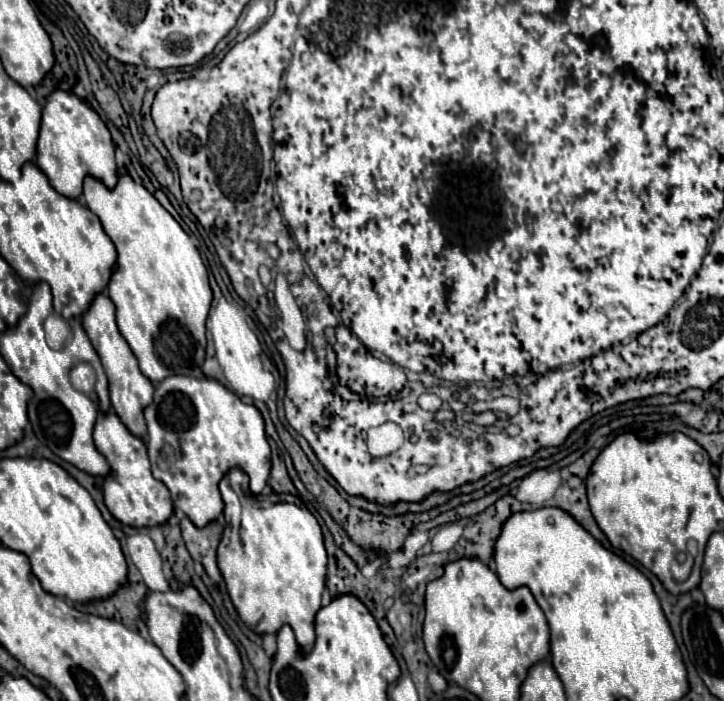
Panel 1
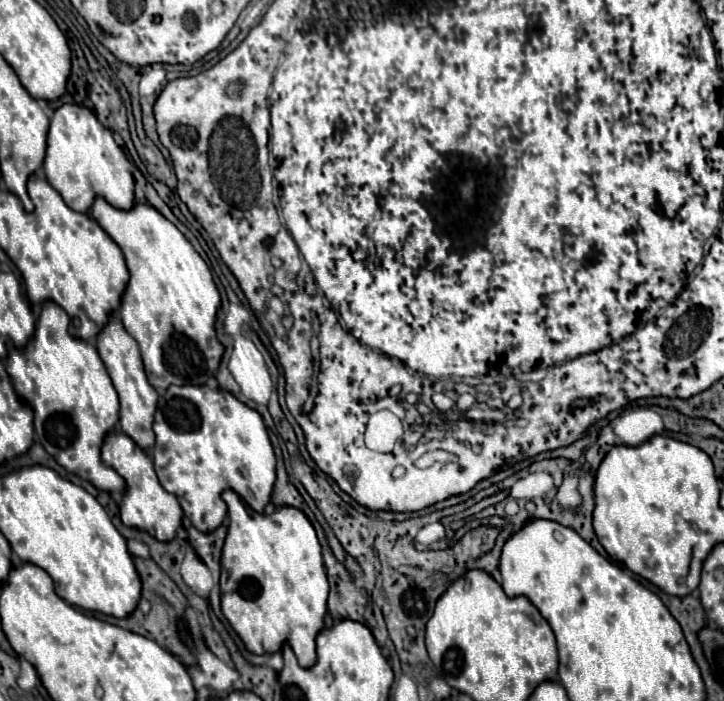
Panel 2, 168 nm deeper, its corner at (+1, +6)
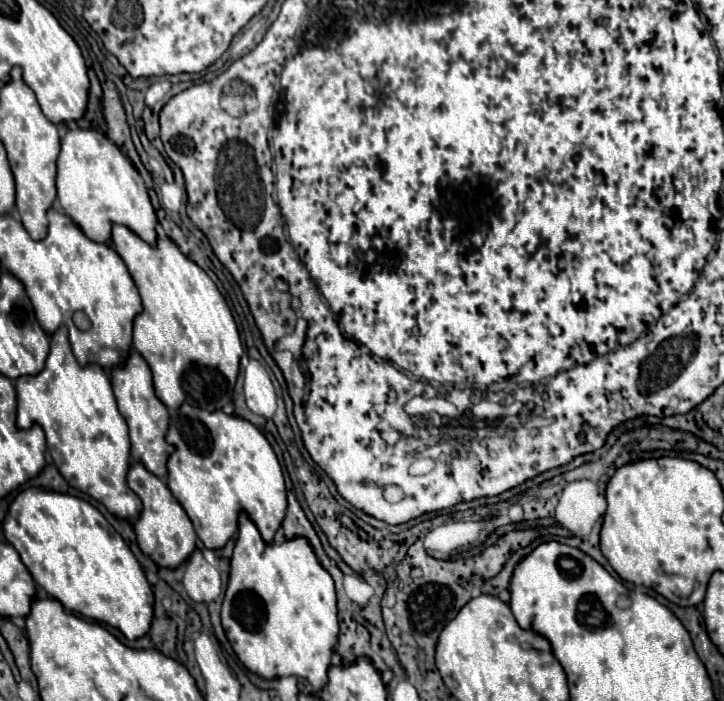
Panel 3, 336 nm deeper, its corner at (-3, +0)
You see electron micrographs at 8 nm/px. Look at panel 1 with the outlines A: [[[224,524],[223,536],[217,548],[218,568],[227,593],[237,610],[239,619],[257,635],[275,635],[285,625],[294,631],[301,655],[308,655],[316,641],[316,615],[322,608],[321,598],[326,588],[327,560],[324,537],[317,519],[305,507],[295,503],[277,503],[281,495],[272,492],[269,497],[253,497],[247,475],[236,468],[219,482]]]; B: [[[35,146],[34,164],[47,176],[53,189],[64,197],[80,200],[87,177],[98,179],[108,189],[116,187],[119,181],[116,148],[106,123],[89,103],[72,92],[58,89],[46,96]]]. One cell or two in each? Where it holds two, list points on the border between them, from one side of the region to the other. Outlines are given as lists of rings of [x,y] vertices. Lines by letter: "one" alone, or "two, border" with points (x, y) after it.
A: one
B: one

